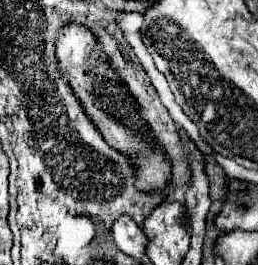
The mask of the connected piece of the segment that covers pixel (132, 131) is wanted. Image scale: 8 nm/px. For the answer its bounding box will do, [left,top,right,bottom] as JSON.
[54,24,172,194]

